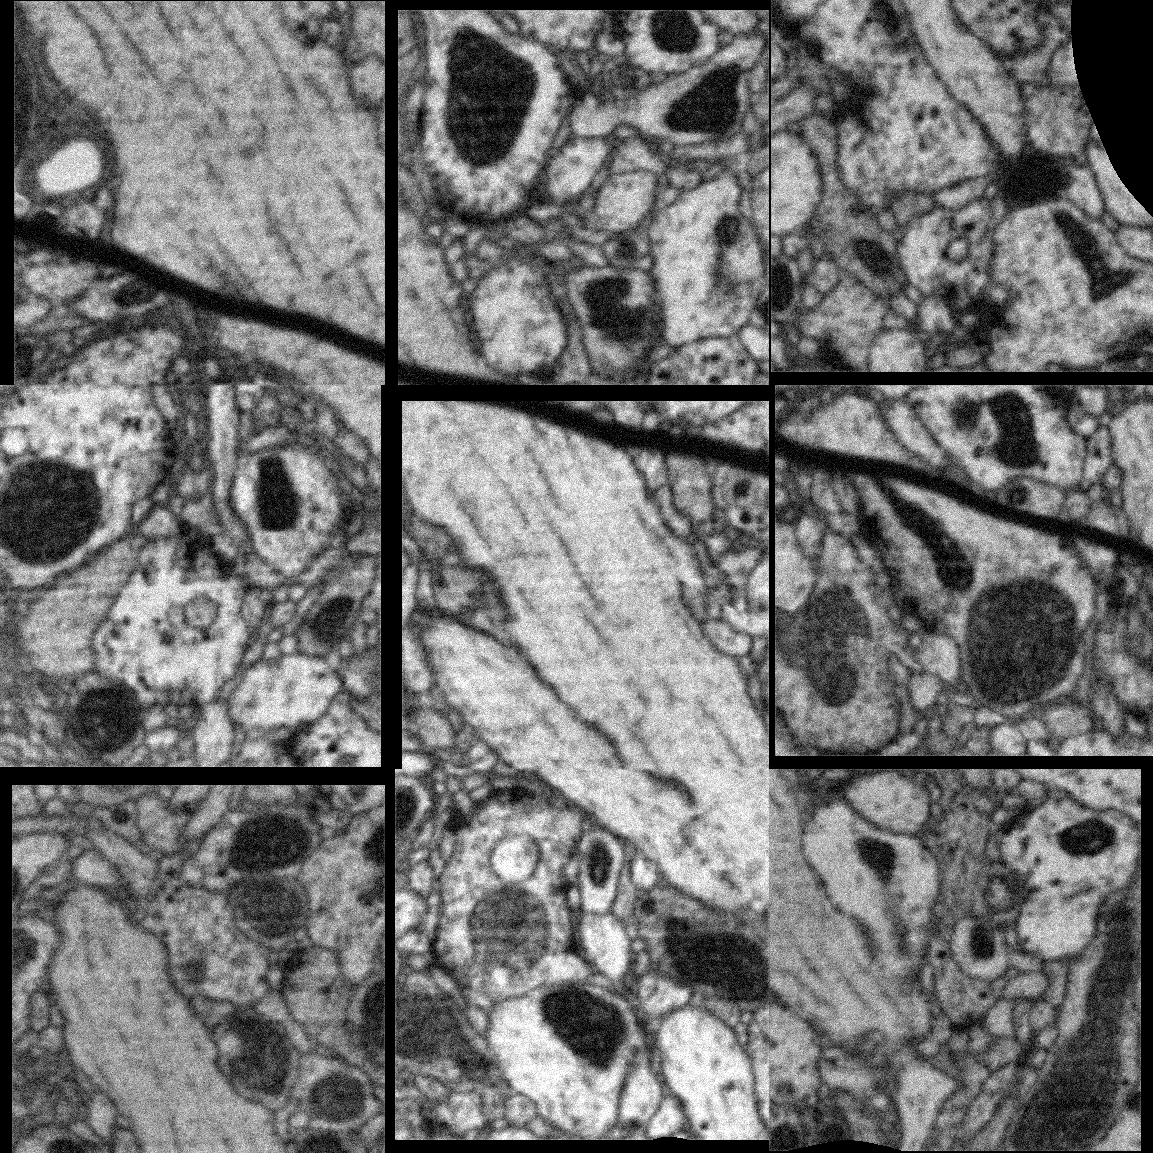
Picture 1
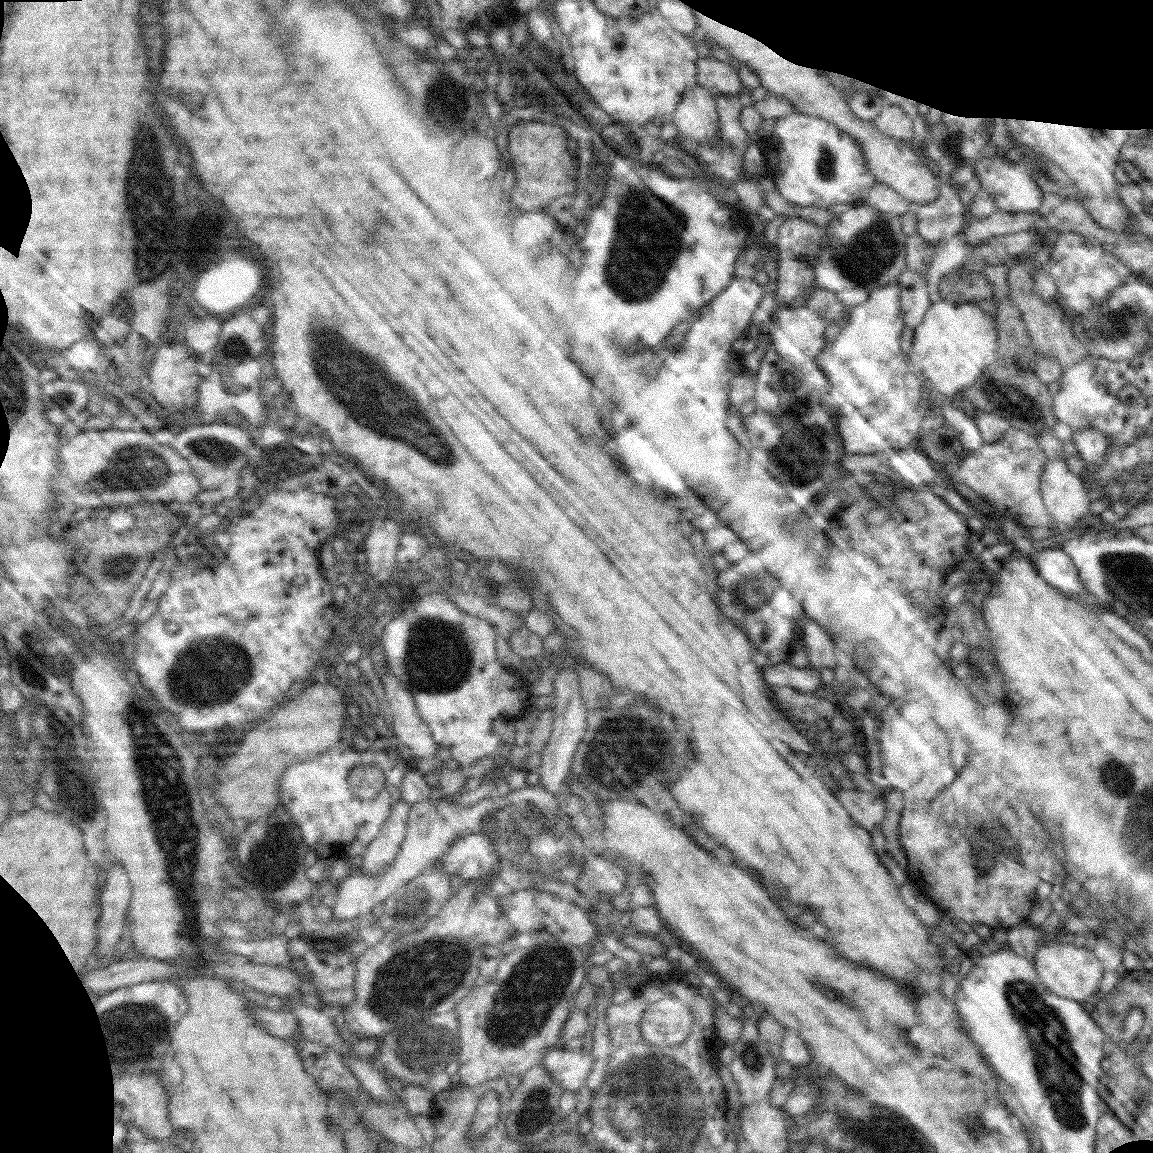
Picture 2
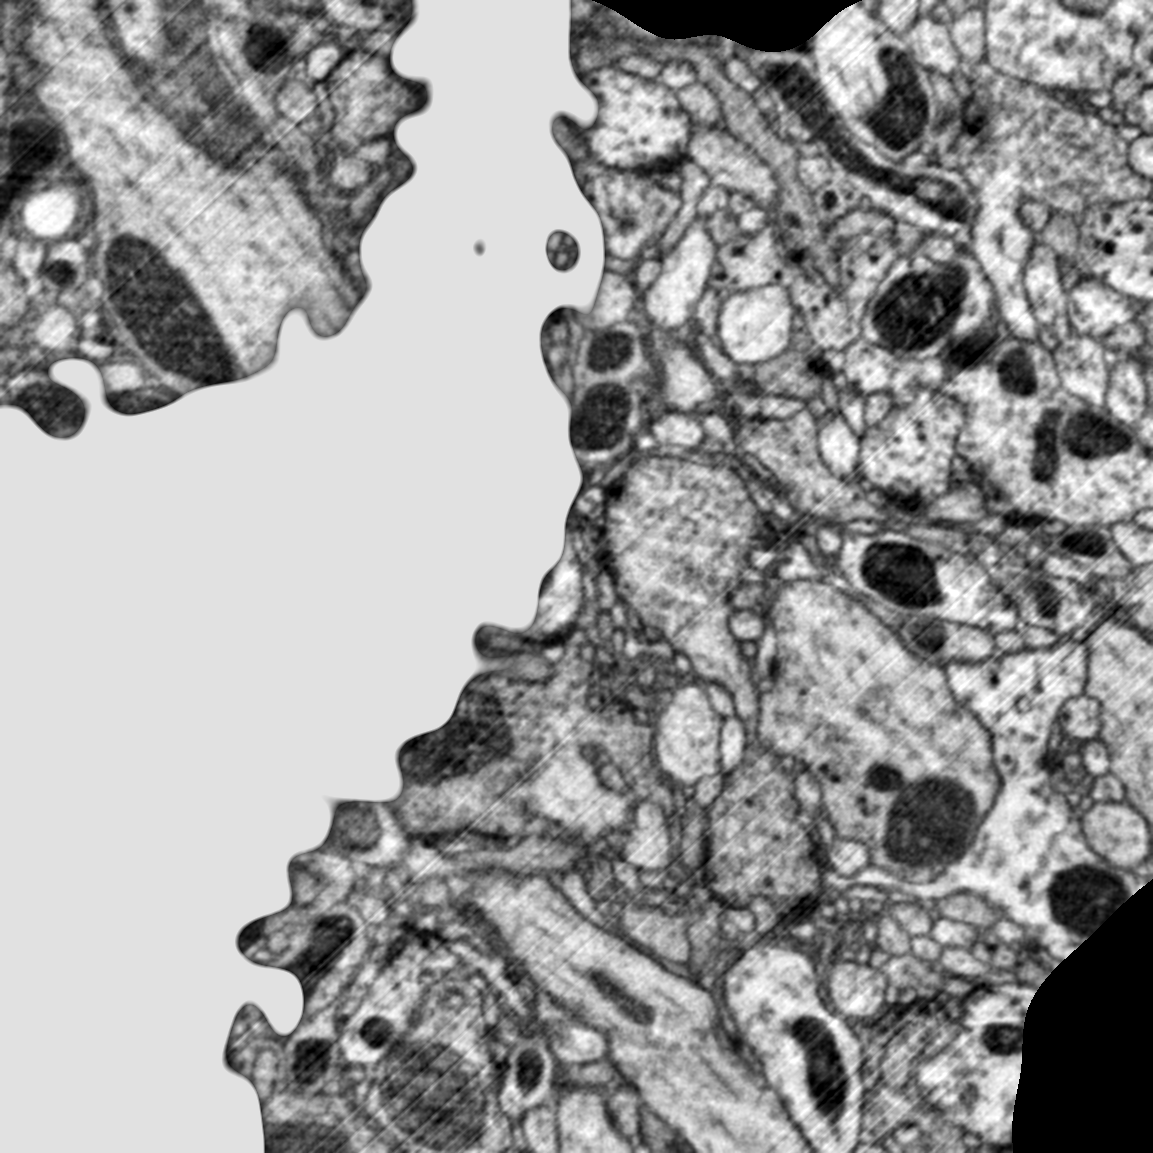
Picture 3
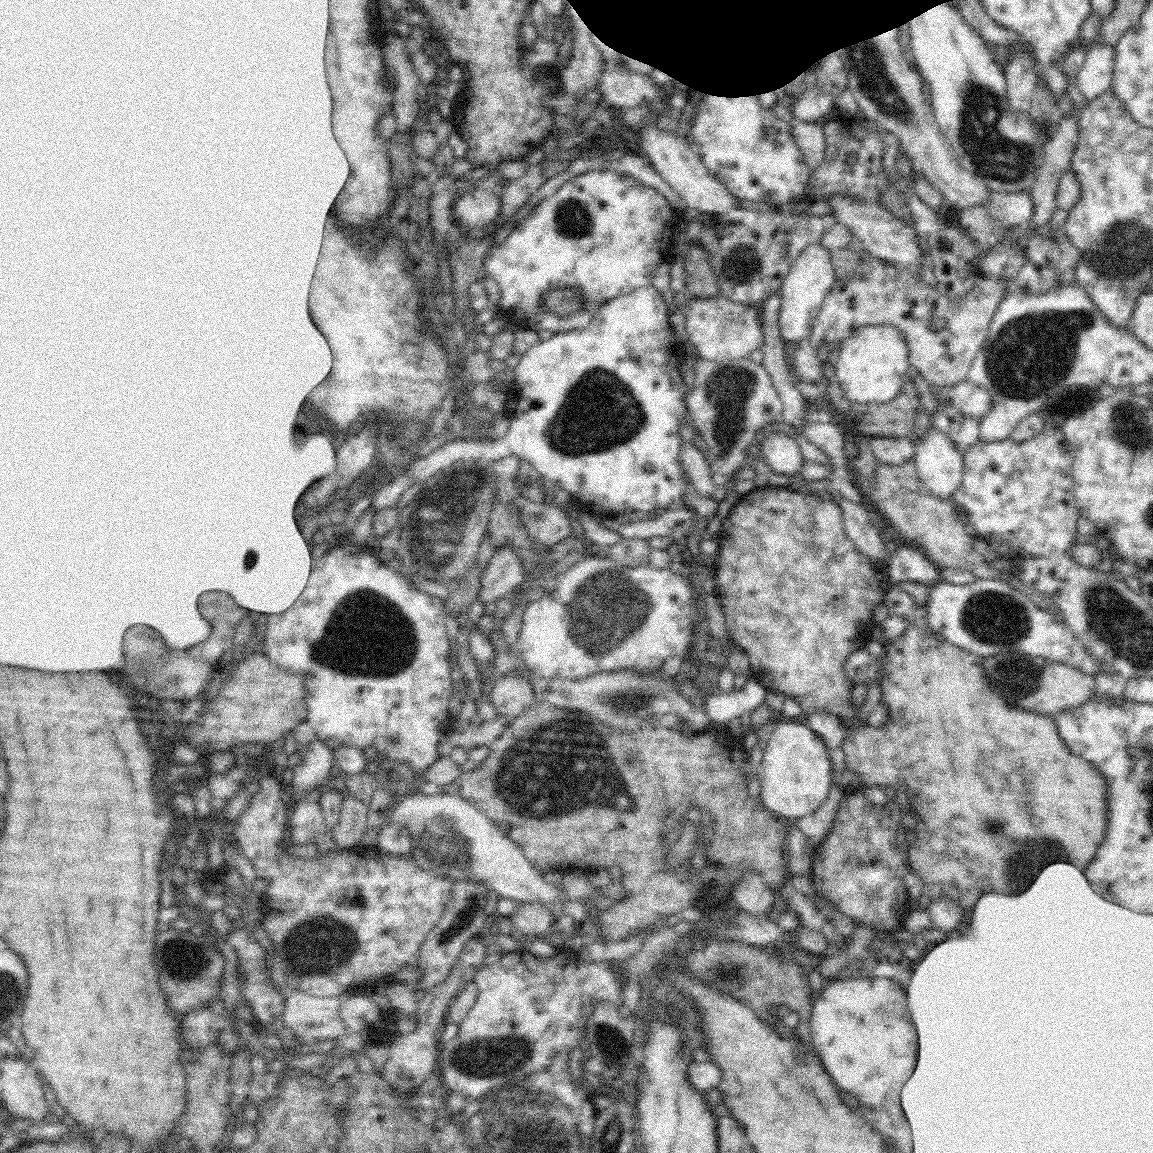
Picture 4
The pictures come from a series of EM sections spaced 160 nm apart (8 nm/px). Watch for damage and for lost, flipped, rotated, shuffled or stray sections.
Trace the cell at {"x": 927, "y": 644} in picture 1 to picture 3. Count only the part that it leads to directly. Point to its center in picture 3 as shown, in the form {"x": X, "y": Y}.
{"x": 846, "y": 857}

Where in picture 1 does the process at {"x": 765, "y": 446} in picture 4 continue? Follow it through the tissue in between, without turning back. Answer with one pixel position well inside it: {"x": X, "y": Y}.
{"x": 759, "y": 345}

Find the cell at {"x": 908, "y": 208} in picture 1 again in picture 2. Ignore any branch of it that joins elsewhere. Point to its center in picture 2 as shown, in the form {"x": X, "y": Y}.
{"x": 1050, "y": 336}

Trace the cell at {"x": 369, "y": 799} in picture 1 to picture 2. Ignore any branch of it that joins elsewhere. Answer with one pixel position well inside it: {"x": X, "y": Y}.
{"x": 537, "y": 917}

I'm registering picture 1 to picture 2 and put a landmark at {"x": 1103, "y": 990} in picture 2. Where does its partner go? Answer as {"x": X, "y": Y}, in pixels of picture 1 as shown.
{"x": 939, "y": 830}

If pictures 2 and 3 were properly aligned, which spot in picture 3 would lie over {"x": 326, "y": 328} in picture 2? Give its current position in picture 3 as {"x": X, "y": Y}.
{"x": 136, "y": 263}

